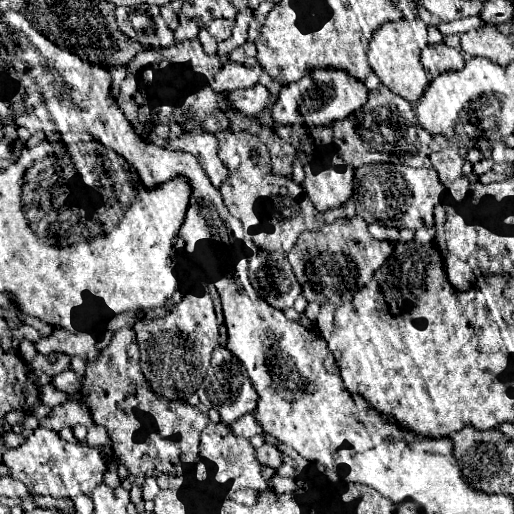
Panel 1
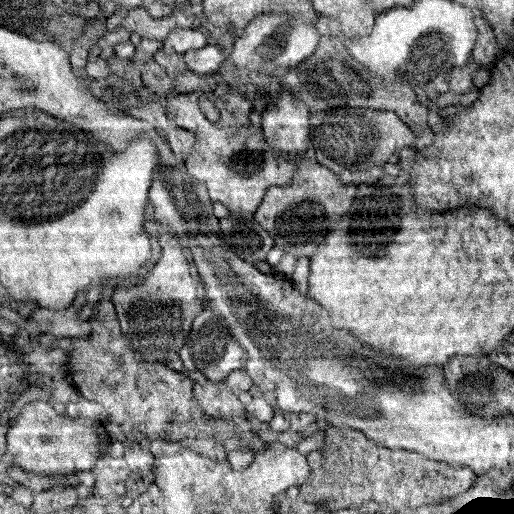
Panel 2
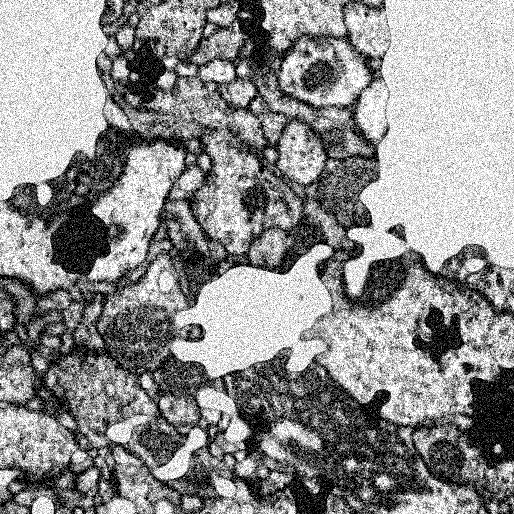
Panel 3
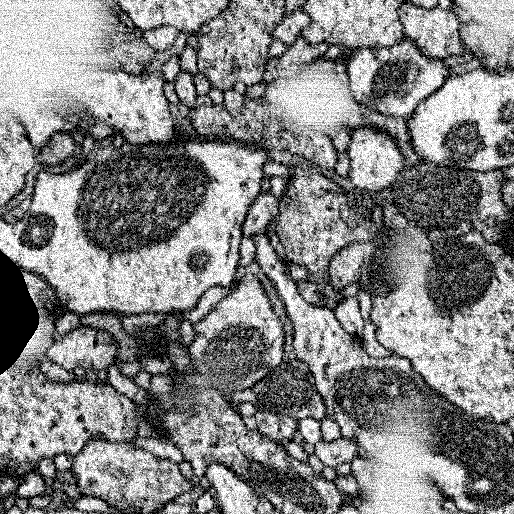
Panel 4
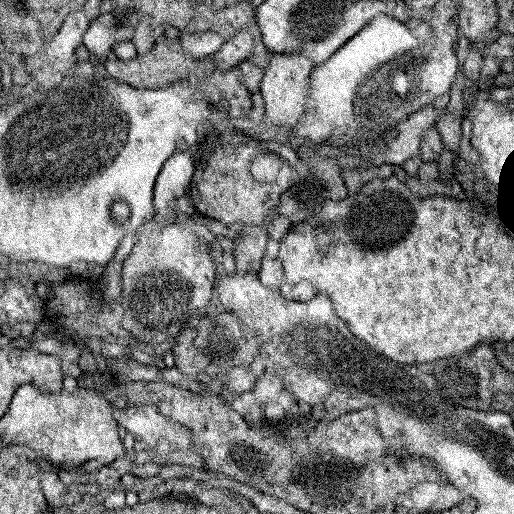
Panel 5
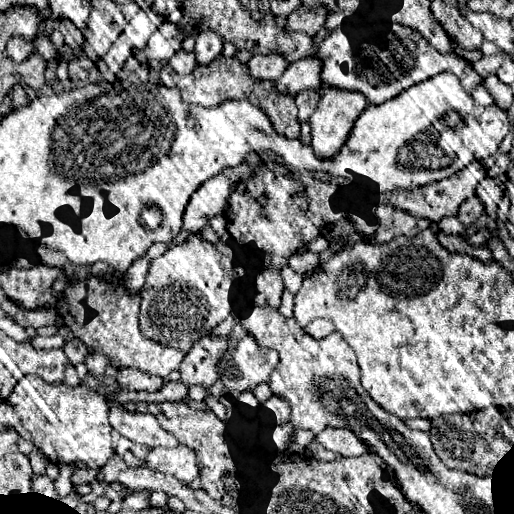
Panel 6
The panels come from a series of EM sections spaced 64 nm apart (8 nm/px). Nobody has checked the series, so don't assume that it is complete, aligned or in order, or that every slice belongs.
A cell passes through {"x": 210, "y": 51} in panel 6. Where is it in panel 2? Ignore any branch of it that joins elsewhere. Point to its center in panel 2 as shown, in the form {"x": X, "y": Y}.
{"x": 153, "y": 76}

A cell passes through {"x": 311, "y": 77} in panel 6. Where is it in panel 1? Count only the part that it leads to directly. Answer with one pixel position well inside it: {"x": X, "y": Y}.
{"x": 250, "y": 102}

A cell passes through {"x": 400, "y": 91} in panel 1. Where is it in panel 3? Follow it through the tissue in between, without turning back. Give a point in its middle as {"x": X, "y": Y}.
{"x": 374, "y": 31}

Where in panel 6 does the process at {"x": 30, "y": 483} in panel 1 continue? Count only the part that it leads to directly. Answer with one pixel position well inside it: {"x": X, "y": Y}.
{"x": 67, "y": 423}

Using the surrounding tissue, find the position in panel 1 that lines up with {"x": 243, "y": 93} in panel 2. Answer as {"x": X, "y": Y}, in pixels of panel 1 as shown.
{"x": 288, "y": 136}

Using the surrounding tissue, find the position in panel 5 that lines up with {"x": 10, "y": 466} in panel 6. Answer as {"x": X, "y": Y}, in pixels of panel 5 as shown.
{"x": 22, "y": 477}

